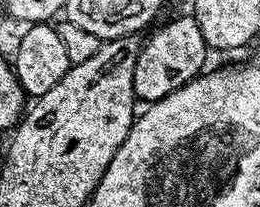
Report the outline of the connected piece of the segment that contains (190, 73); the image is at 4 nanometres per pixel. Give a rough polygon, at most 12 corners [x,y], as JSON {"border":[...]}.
{"border":[[196,18],[163,23],[142,41],[134,95],[145,104],[206,69]]}

